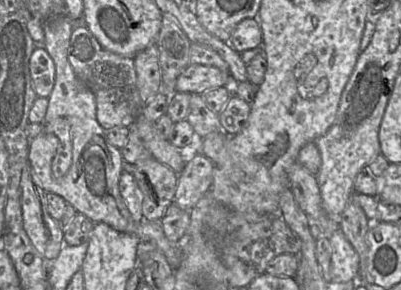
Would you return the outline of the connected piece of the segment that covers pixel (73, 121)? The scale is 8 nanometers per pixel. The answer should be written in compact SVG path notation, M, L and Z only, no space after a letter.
M68 16L57 17L43 23L44 49L55 65L55 84L48 97L48 107L44 123L64 117L70 124L72 135L72 163L61 178L52 173L52 160L57 152L59 139L52 133L41 133L29 143L29 163L33 181L46 193L62 196L78 213L82 213L94 223L103 222L117 231L131 233L138 237L138 265L148 259L148 252L158 248L163 252L170 266L176 270L184 259L183 241L170 241L164 234L159 221L136 221L128 210L119 190L120 176L125 161L121 150L110 144L106 130L97 121L96 98L93 92L76 76L69 61L70 37L74 23Z

